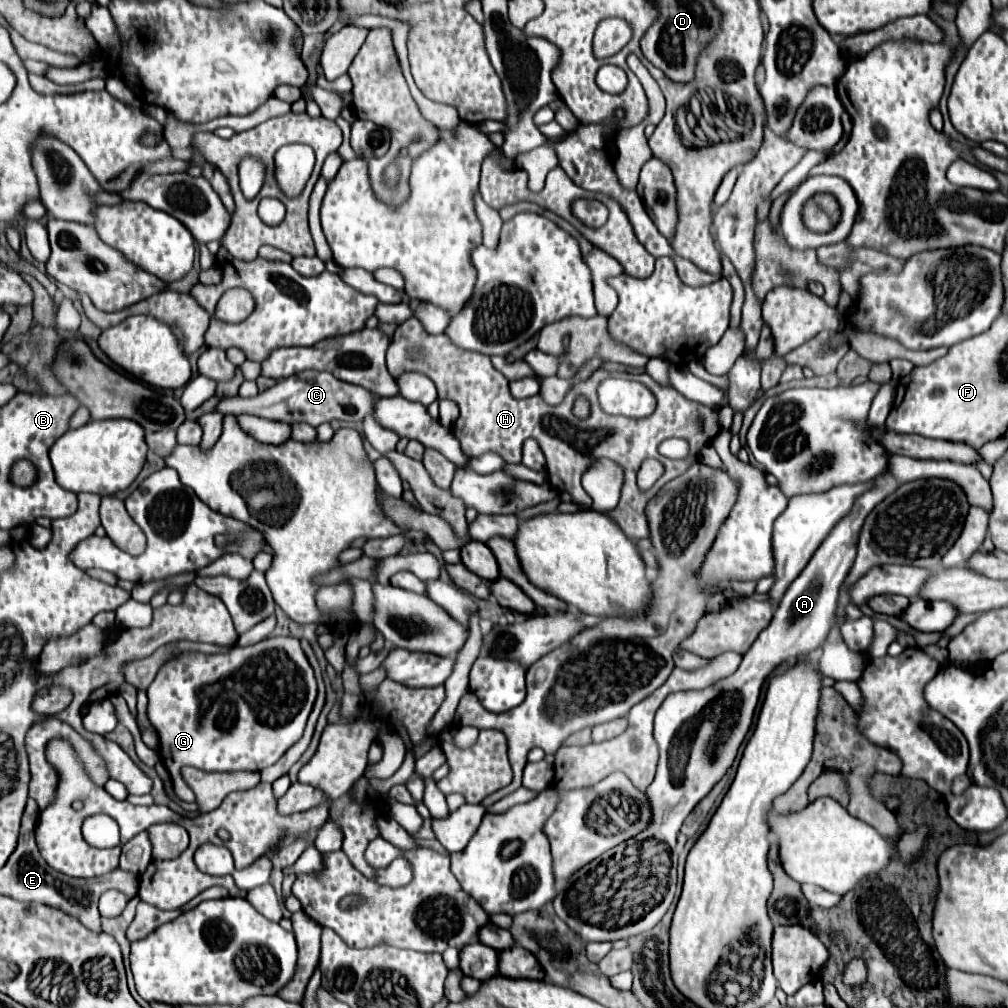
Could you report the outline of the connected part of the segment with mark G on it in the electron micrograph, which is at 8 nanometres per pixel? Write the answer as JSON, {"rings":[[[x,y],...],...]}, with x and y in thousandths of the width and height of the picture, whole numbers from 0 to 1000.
{"rings":[[[266,632],[250,642],[232,640],[230,646],[218,650],[188,646],[165,656],[147,682],[147,713],[157,725],[159,753],[171,771],[173,787],[181,795],[192,797],[192,785],[183,777],[181,761],[226,767],[260,765],[272,759],[300,731],[312,693],[312,666],[292,632]]]}

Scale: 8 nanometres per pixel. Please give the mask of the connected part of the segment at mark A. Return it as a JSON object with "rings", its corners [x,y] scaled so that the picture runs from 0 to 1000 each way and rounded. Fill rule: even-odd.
{"rings":[[[873,469],[871,481],[863,485],[863,489],[855,489],[851,497],[847,497],[847,505],[823,527],[823,533],[815,537],[810,545],[798,566],[778,588],[772,604],[764,620],[752,630],[752,636],[736,650],[734,662],[720,674],[708,678],[696,686],[677,686],[663,689],[649,713],[649,731],[655,741],[653,765],[647,779],[641,783],[641,791],[645,795],[645,803],[649,803],[649,814],[645,814],[645,822],[627,830],[629,838],[633,834],[641,834],[641,830],[649,830],[649,834],[665,836],[661,840],[669,840],[671,828],[683,811],[683,807],[690,801],[694,793],[698,793],[704,783],[718,771],[722,761],[728,757],[732,741],[736,739],[746,713],[748,703],[752,699],[754,684],[760,672],[780,656],[790,656],[792,652],[800,652],[808,644],[812,644],[821,626],[827,620],[827,608],[831,602],[831,588],[839,568],[849,553],[851,531],[857,521],[859,511],[877,497],[885,487],[889,487],[891,479],[883,469]]]}

